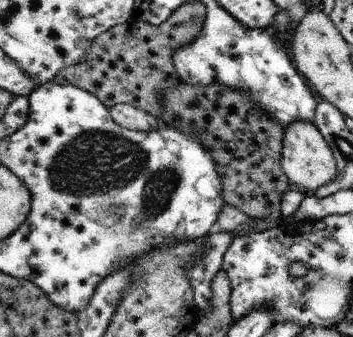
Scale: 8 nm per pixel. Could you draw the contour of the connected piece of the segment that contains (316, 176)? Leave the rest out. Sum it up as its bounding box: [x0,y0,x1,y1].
[281,120,337,192]

